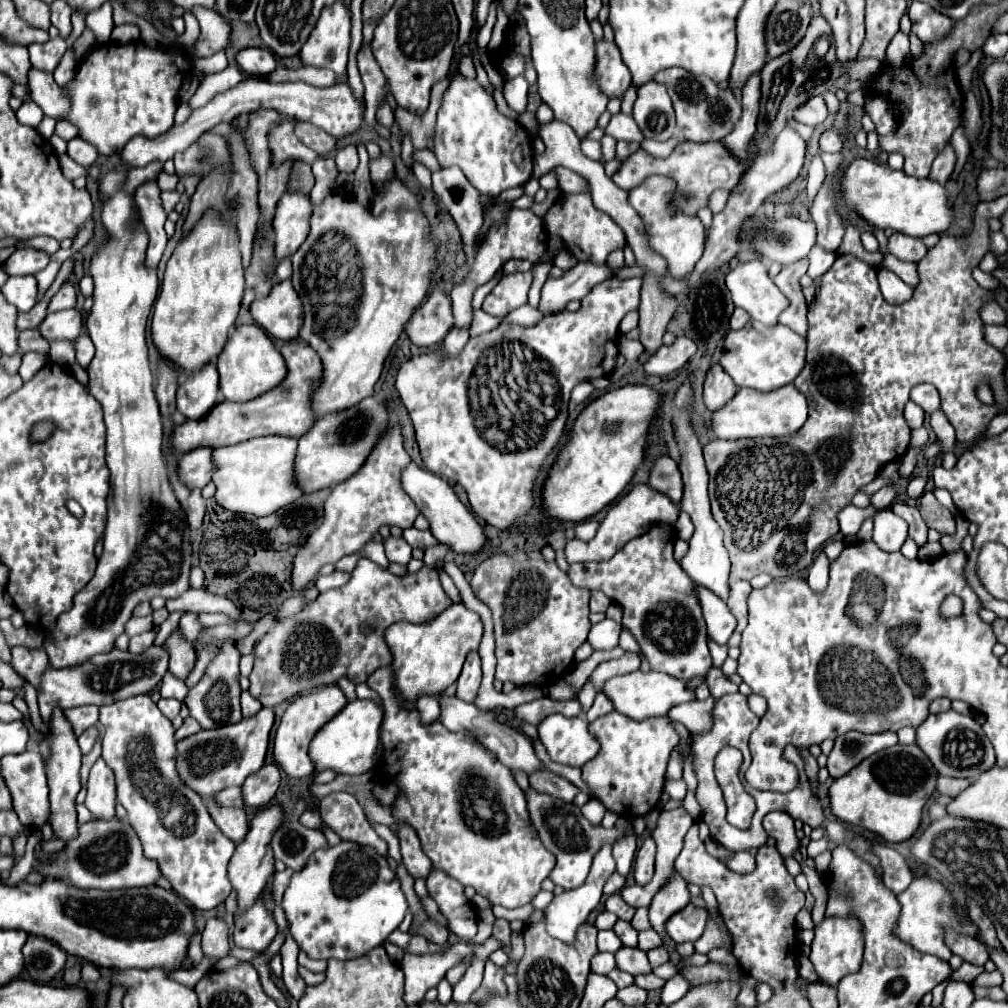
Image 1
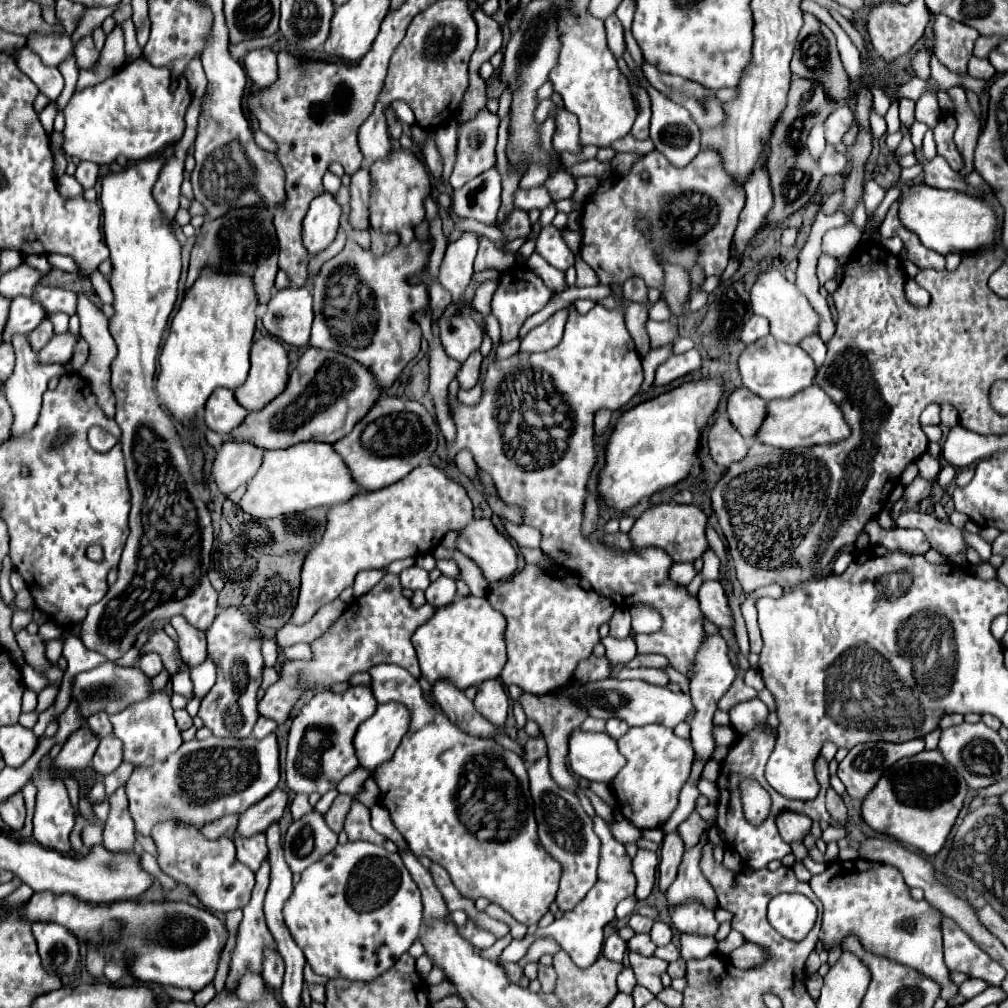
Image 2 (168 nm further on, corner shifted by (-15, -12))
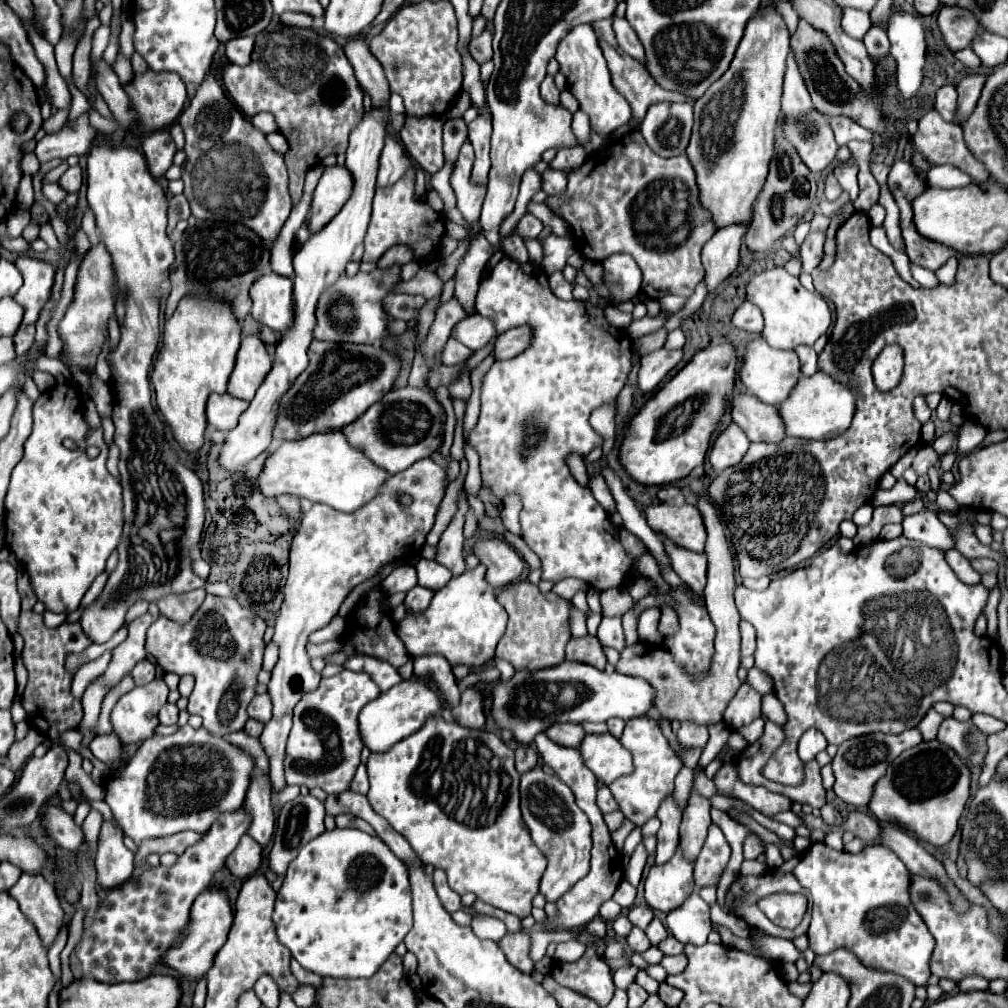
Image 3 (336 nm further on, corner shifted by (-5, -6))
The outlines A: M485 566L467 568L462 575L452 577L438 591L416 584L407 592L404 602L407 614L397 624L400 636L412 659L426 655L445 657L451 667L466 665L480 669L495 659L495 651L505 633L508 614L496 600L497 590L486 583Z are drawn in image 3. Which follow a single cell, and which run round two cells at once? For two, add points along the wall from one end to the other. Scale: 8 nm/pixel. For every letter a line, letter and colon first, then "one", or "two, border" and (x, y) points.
A: two, border (434, 592), (431, 601), (424, 608), (407, 612)

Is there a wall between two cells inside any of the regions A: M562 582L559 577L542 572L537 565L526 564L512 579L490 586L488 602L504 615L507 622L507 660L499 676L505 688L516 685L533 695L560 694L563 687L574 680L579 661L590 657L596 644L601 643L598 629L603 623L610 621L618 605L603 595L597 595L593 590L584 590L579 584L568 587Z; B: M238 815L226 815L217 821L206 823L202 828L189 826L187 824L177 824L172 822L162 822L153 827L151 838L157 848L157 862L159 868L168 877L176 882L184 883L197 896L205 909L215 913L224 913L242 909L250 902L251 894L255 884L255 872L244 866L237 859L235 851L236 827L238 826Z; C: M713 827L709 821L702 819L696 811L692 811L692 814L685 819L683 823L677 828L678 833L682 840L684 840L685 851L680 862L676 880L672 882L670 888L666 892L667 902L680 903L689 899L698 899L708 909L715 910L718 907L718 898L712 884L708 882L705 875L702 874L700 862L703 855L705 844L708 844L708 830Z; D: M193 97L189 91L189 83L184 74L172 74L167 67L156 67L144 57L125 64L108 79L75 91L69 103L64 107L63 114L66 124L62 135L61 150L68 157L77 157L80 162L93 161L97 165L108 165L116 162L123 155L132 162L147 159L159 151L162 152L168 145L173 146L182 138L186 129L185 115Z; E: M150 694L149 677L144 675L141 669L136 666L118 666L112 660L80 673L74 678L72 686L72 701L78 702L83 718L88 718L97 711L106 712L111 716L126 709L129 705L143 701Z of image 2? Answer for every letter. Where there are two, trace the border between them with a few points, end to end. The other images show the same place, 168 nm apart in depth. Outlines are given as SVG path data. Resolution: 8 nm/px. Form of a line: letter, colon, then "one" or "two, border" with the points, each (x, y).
A: one
B: two, border (201, 828), (200, 832), (206, 838), (214, 839), (219, 836), (227, 836), (232, 839)
C: two, border (707, 831), (702, 834), (695, 845), (685, 849)
D: one
E: one

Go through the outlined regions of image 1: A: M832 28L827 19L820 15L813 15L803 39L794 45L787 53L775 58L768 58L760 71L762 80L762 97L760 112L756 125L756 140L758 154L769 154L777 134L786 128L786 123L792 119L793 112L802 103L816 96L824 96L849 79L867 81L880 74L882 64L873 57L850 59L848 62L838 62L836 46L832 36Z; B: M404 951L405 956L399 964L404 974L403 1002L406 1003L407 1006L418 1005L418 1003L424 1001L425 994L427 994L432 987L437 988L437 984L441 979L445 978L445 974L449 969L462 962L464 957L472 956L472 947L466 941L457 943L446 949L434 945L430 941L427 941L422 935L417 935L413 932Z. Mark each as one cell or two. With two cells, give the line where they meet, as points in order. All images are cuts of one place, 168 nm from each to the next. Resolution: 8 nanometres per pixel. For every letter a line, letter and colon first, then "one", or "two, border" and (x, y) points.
A: one
B: two, border (447, 949), (442, 952), (426, 952), (423, 954), (405, 953)

